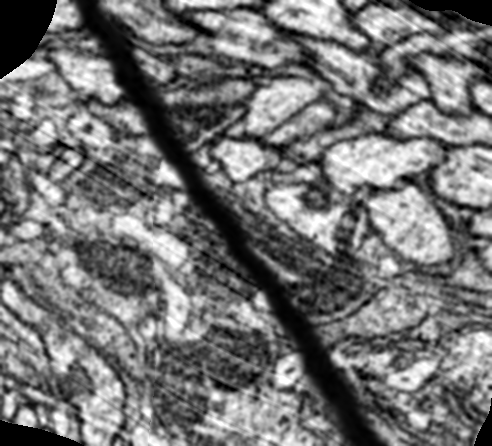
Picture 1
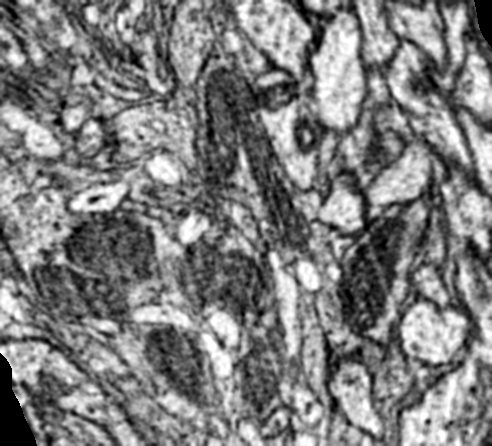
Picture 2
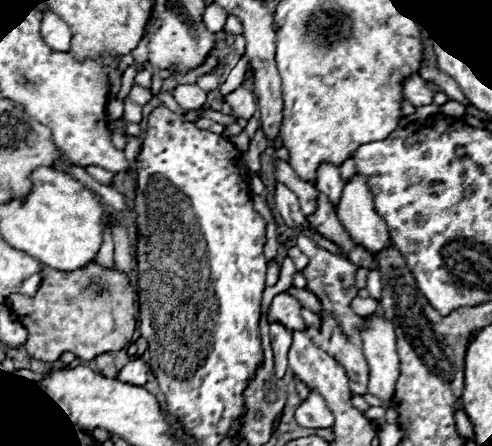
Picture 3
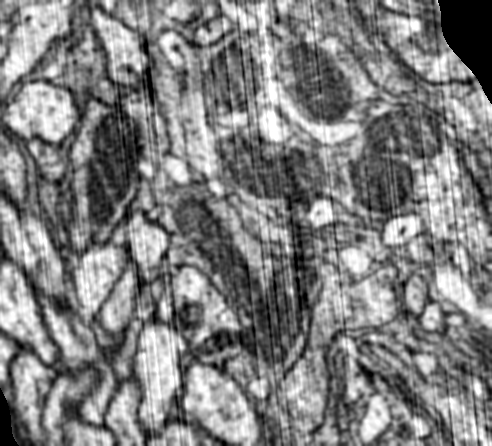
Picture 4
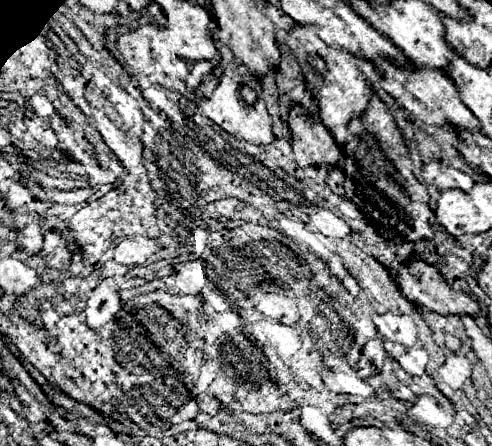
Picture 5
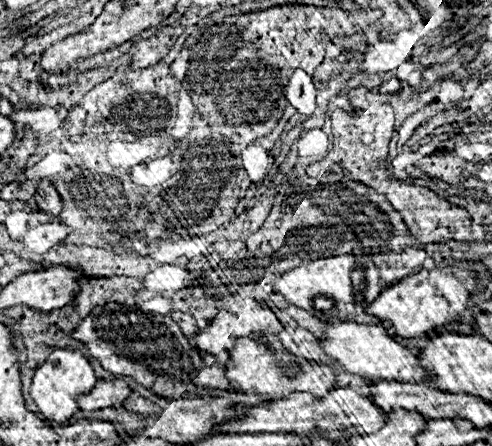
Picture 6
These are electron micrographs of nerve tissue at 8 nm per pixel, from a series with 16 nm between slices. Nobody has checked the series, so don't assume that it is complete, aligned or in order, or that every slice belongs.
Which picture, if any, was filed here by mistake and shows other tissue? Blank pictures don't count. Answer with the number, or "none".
3

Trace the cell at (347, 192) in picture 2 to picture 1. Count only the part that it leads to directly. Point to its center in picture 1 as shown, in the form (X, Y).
(241, 160)

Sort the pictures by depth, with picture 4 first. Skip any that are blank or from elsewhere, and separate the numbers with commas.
4, 1, 2, 5, 6

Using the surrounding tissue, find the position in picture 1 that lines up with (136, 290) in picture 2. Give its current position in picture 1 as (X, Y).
(197, 334)

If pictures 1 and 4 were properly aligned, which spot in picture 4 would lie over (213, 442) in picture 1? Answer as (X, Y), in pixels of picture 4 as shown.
(463, 163)

